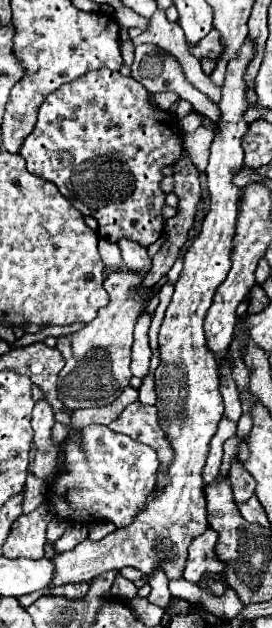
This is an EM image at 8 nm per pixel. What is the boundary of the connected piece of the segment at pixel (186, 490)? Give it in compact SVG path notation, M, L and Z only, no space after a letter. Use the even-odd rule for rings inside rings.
M246 39L238 57L228 63L226 81L222 85L222 121L218 123L220 131L210 147L210 161L206 167L208 191L210 191L210 211L204 217L200 235L188 247L184 255L184 269L180 279L174 285L172 303L166 309L164 323L160 327L160 365L156 369L156 409L158 425L166 433L174 459L168 465L168 485L162 491L152 491L146 497L146 505L138 511L134 521L128 527L116 529L100 541L82 541L72 551L58 553L54 561L54 577L50 587L60 587L68 583L84 583L102 575L110 569L136 567L146 577L156 569L162 569L168 579L182 579L188 545L194 537L202 535L208 529L206 521L206 499L202 483L202 467L208 455L208 443L216 433L218 421L222 419L224 405L220 395L220 379L214 355L206 349L204 337L204 317L212 305L216 287L222 283L230 269L230 251L232 237L238 217L238 195L240 189L232 185L232 175L242 169L244 151L240 145L242 135L246 133L248 123L242 119L248 109L246 103L246 83L244 71L250 59L254 57L254 45Z

